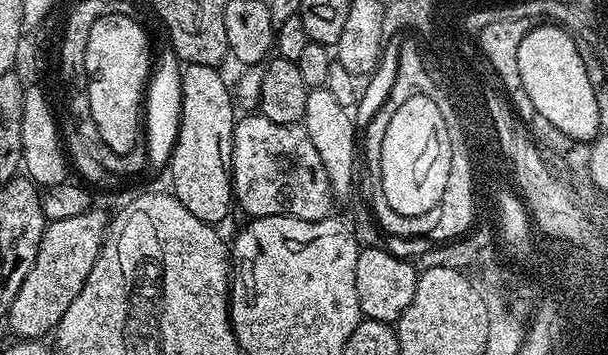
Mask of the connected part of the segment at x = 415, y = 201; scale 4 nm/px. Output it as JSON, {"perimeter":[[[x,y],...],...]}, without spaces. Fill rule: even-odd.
{"perimeter":[[[417,93],[399,107],[381,144],[381,190],[399,215],[423,215],[440,206],[447,171],[451,171],[451,136],[444,115],[424,93]]]}

